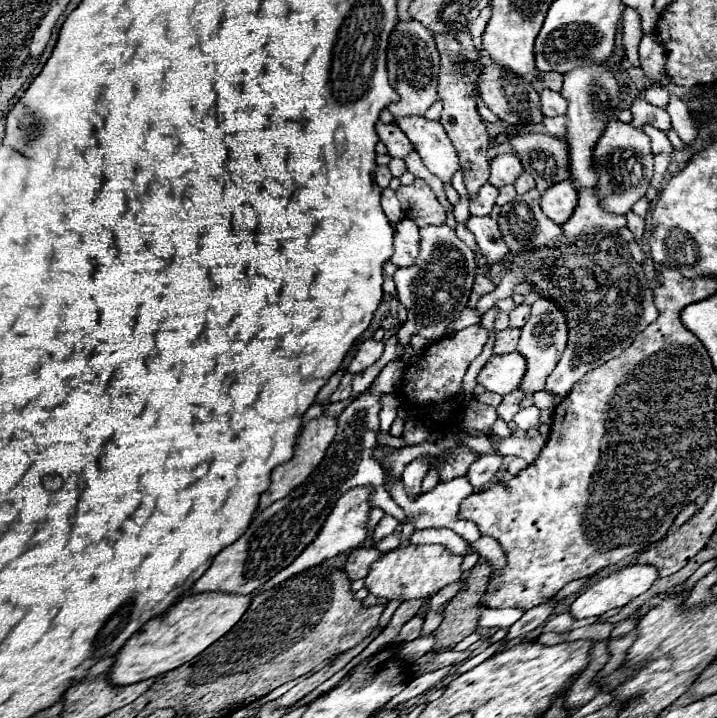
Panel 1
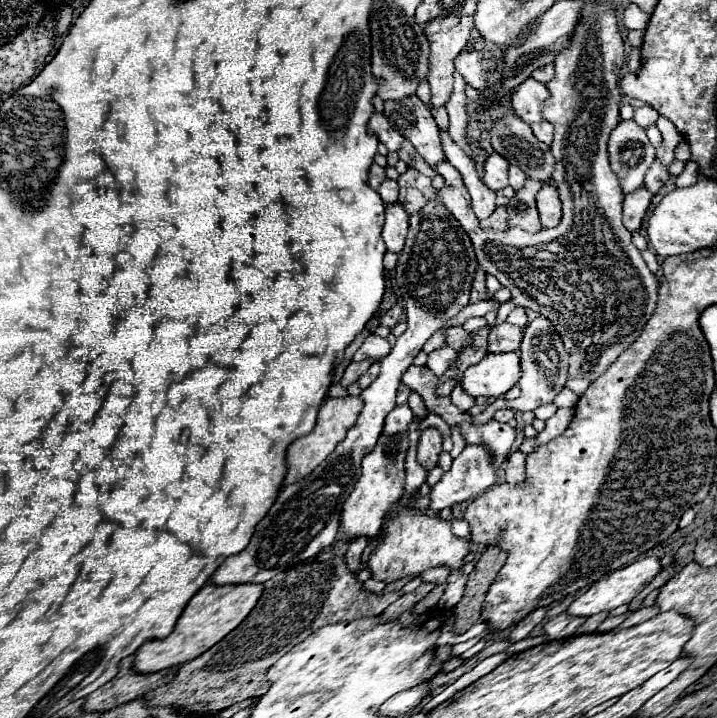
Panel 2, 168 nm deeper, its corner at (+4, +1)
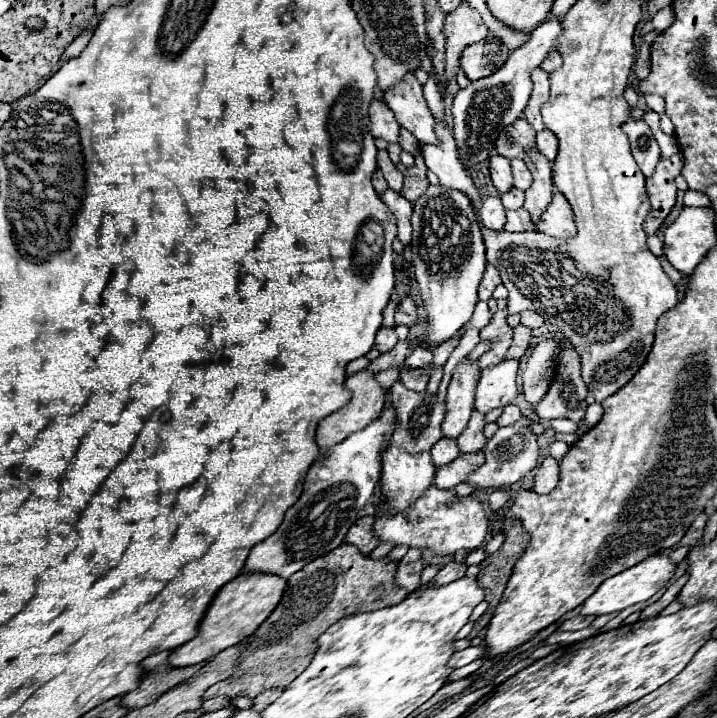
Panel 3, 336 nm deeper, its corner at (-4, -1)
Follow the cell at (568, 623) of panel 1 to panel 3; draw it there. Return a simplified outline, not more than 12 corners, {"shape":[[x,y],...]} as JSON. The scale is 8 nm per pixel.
{"shape":[[576,616],[564,620],[560,630],[576,632],[592,624],[596,616]]}

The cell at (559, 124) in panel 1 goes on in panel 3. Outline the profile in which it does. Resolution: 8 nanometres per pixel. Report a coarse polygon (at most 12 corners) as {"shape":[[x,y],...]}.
{"shape":[[548,130],[536,134],[536,146],[548,160],[556,158],[558,140]]}

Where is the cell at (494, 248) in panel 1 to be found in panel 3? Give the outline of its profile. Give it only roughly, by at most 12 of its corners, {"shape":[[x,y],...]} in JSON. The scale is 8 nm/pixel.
{"shape":[[506,210],[506,232],[532,230],[530,214]]}

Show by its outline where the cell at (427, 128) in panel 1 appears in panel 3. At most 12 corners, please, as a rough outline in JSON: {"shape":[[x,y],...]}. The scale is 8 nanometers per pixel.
{"shape":[[412,72],[384,92],[398,124],[420,144],[436,140],[434,118]]}

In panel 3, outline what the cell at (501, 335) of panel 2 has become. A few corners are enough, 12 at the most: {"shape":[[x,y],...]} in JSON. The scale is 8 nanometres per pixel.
{"shape":[[518,324],[506,356],[520,360],[526,354],[532,330]]}

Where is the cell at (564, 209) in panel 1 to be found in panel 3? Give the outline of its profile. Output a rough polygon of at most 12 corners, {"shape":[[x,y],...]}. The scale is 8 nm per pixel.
{"shape":[[556,192],[534,230],[574,238],[576,224],[568,200]]}

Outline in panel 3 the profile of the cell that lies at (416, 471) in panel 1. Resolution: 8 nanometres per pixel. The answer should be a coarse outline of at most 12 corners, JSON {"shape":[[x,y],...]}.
{"shape":[[460,360],[446,394],[446,438],[458,438],[474,410],[478,360]]}

